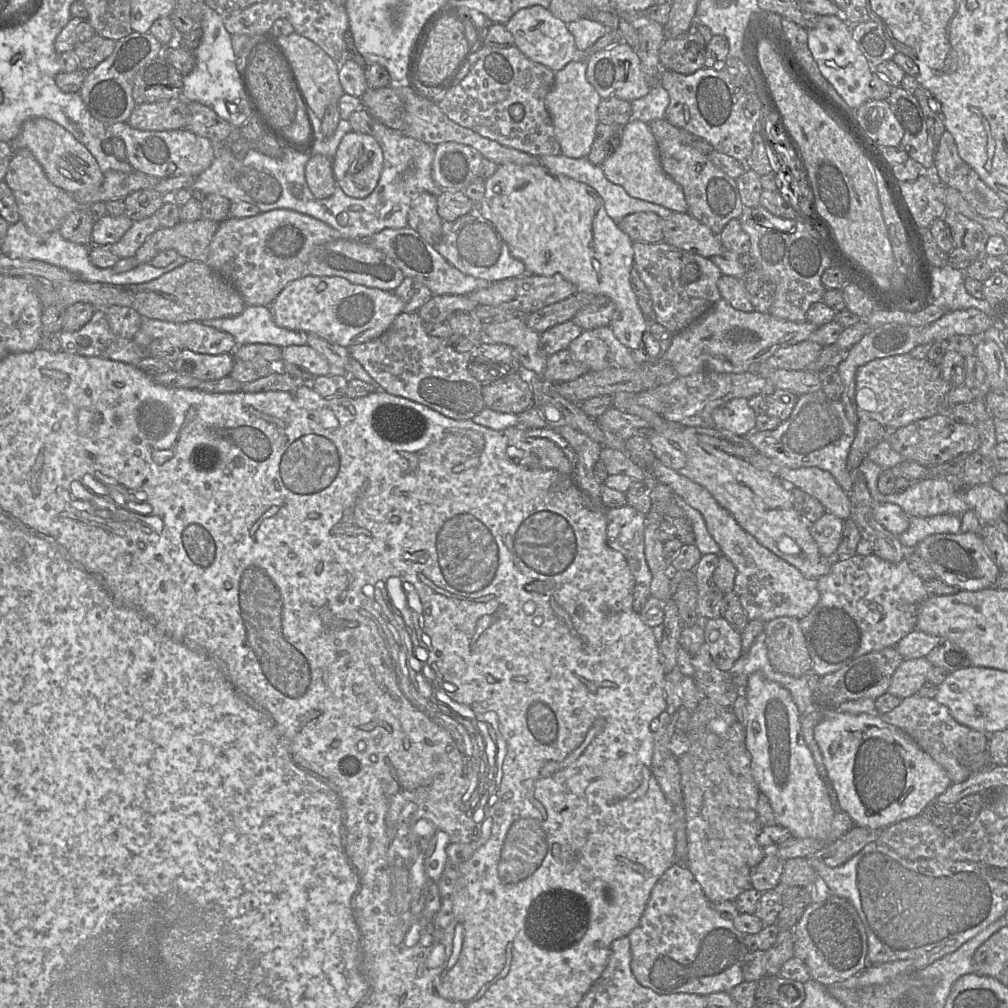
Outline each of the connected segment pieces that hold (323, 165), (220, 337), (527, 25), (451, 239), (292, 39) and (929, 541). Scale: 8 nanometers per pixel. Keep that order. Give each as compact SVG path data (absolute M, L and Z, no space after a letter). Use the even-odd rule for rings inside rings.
M311 154L305 167L305 179L317 199L326 199L335 192L336 180L332 161L322 154Z
M142 318L141 328L153 340L168 338L181 349L218 355L233 353L237 343L232 335L197 321L173 323Z
M535 5L519 10L505 24L505 28L512 34L514 46L529 60L542 64L553 72L562 70L568 63L581 57L567 24L542 6Z
M474 204L473 209L468 214L454 221L443 221L442 236L439 243L436 244L434 248L455 268L475 278L497 282L500 280L521 277L526 274L526 268L523 262L511 255L508 245L496 227L482 216L478 204Z
M296 32L278 36L277 40L276 45L289 60L310 110L321 120L327 107L338 103L345 93L339 79L339 65L319 45Z
M972 532L931 535L910 551L926 560L937 578L961 590L978 591L992 587L1001 571L987 551L982 536Z

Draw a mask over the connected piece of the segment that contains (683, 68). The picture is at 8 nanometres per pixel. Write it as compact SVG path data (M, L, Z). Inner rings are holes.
M687 34L666 38L659 50L659 59L664 69L683 75L691 75L704 67L705 56L696 51Z

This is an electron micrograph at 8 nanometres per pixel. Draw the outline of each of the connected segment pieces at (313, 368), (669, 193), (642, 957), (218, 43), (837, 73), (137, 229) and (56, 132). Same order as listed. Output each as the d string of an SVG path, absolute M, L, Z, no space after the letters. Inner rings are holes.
M307 344L282 348L282 361L303 367L313 376L327 376L334 372L330 363Z
M630 120L623 127L618 150L608 155L601 167L605 177L613 184L621 186L631 197L660 205L673 212L688 212L682 187L662 168L657 140L649 124L640 120Z
M675 862L658 879L649 897L646 908L640 918L638 925L628 935L631 944L631 970L635 979L642 986L649 988L657 994L689 993L707 996L715 992L730 992L734 987L744 981L742 964L749 953L744 944L744 934L739 932L733 921L723 918L712 906L693 874L683 863Z
M205 7L201 29L200 45L194 51L196 64L192 72L183 76L182 97L208 106L216 114L230 123L231 115L237 104L243 99L241 74L235 64L235 55L231 43L231 34L225 29L223 17L209 7Z
M842 15L820 16L816 27L807 33L809 50L822 76L834 87L851 110L864 104L868 100L868 86L874 68L854 40L851 26Z
M156 214L140 221L134 221L121 239L113 244L113 252L119 259L134 257L145 240L160 228Z
M36 117L25 121L11 144L14 150L16 148L30 150L41 164L49 181L68 193L91 192L103 182L104 173L89 150L68 130L50 119Z

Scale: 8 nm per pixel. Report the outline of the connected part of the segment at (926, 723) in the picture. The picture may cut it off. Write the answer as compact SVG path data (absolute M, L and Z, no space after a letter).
M914 694L902 699L901 703L888 713L881 714L880 718L910 736L919 747L929 754L947 773L953 784L967 780L972 772L961 765L956 758L956 747L961 740L973 744L981 751L987 747L989 735L959 724L950 714L949 709L938 703L934 698L926 698Z

